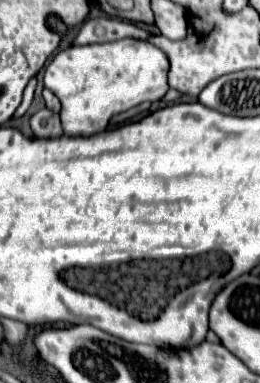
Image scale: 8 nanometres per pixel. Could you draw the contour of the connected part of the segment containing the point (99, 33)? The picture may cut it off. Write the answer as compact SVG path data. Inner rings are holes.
M94 17L84 21L82 29L78 31L74 45L90 45L90 43L98 43L98 41L116 41L116 39L124 39L124 37L134 37L134 39L148 39L152 37L150 31L116 19L116 17Z

